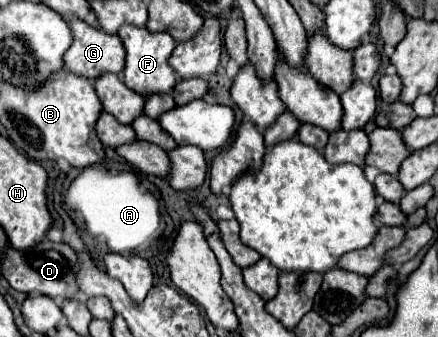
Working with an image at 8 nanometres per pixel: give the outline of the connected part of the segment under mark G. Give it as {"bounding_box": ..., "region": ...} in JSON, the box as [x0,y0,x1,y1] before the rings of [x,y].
{"bounding_box":[64,17,124,81],"region":[[[76,17],[70,29],[74,41],[64,55],[66,71],[92,81],[104,73],[120,75],[124,71],[124,47],[118,35],[106,35],[102,29],[94,29]]]}

